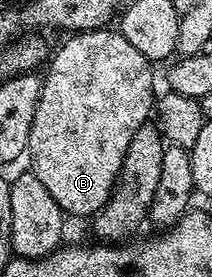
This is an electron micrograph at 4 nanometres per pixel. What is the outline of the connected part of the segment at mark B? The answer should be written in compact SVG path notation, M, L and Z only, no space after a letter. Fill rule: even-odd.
M119 30L81 31L65 39L68 40L57 51L55 48L54 54L43 72L40 96L34 111L34 125L30 127L30 141L26 155L29 160L32 158L31 174L36 175L38 181L42 181L42 185L49 191L50 197L54 197L54 201L58 201L58 205L64 210L65 216L88 215L87 217L94 217L108 204L108 199L112 196L112 191L116 187L116 178L120 175L123 162L126 161L126 149L130 149L130 141L134 138L134 133L138 133L141 125L149 122L150 116L153 114L152 71L148 68L151 67L150 60L142 57L142 53L138 53L138 49L134 49L134 45L130 45L130 41L126 41L126 37L122 37Z

